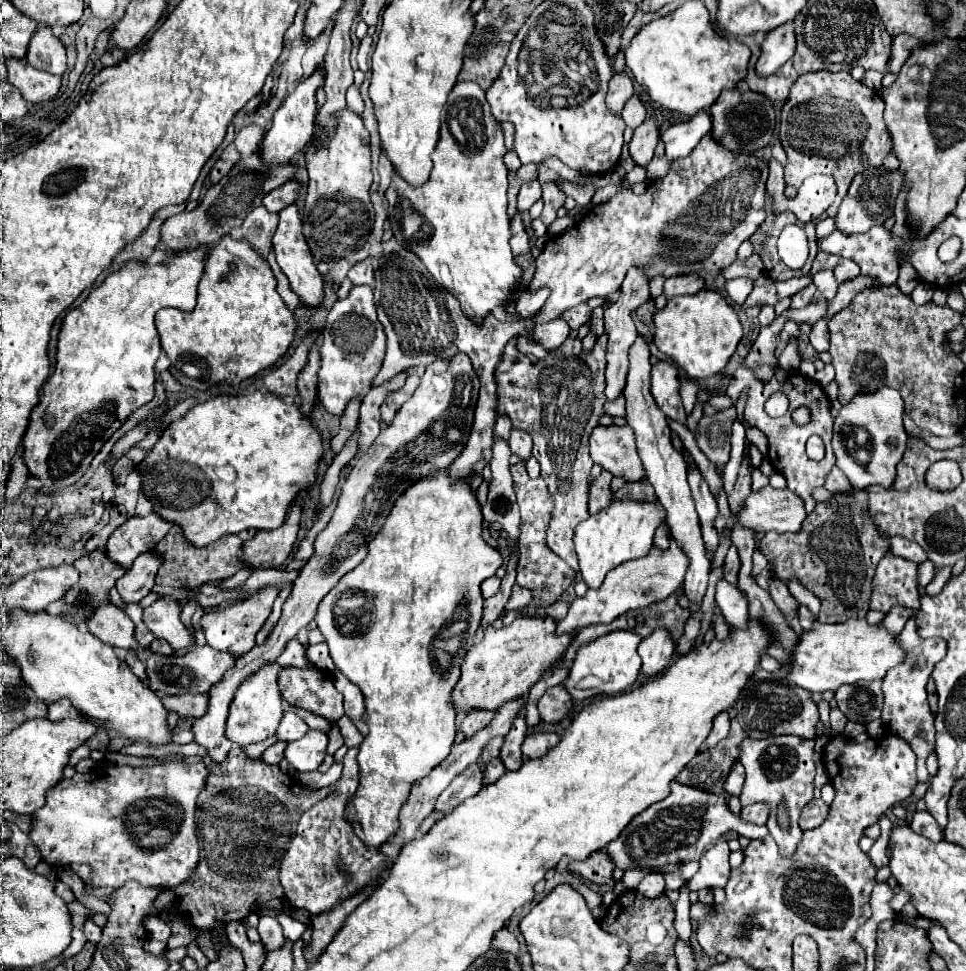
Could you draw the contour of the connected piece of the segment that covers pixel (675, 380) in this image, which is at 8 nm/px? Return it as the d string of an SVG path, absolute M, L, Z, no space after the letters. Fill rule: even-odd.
M661 359L659 363L653 365L651 371L651 393L657 401L657 405L667 413L669 419L679 421L681 425L687 425L687 413L681 403L679 395L679 369L673 361Z

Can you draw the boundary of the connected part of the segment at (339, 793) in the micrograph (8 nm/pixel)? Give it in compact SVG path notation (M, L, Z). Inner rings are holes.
M349 749L343 757L343 775L335 789L301 815L297 835L279 867L279 883L291 909L305 909L309 915L327 913L345 899L357 895L363 887L377 885L381 871L389 865L387 855L381 849L361 843L351 825L343 819L345 801L353 797L357 777L357 749Z

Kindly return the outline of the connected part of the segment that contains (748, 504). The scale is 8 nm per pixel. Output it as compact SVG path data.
M767 485L767 487L759 489L759 491L753 491L745 499L745 503L741 505L741 509L739 509L737 515L735 513L731 513L729 517L717 515L715 521L713 521L713 527L715 527L715 531L717 531L719 537L723 537L727 531L731 533L737 523L741 527L745 527L745 529L755 531L755 533L767 533L767 531L779 531L779 533L791 531L791 533L797 533L801 529L801 523L803 523L805 517L807 517L807 513L805 513L803 501L795 493L791 493L789 489L775 489L775 487Z

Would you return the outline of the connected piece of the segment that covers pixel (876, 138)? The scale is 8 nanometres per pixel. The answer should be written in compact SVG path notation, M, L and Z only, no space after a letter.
M815 71L801 75L793 83L781 113L779 137L789 157L784 167L786 183L799 188L805 177L813 173L831 175L839 189L831 207L831 213L835 213L849 189L849 181L853 181L861 169L881 165L893 147L883 121L883 109L881 95L861 81L855 81L849 71Z

